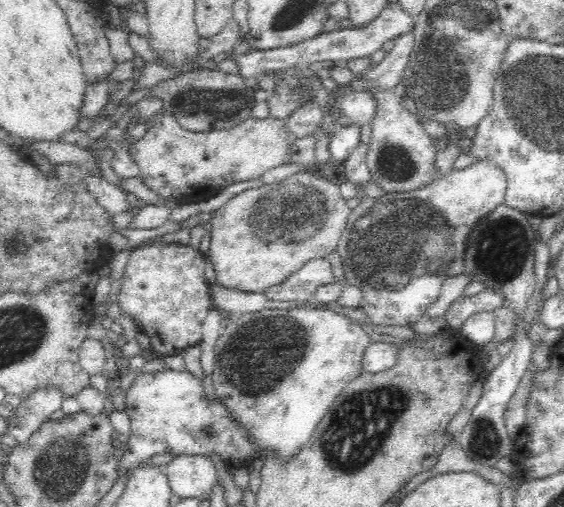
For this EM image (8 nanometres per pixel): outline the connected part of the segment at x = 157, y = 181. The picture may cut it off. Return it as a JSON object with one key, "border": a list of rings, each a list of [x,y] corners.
{"border":[[[168,110],[156,113],[154,127],[146,131],[142,138],[129,145],[130,155],[137,161],[142,181],[158,195],[165,199],[161,204],[172,208],[184,204],[200,202],[213,197],[216,189],[224,189],[231,183],[250,181],[259,178],[268,169],[274,169],[284,163],[289,163],[289,153],[294,137],[283,125],[283,122],[273,116],[266,119],[250,117],[231,129],[218,129],[209,132],[188,131],[180,126],[178,120]]]}

